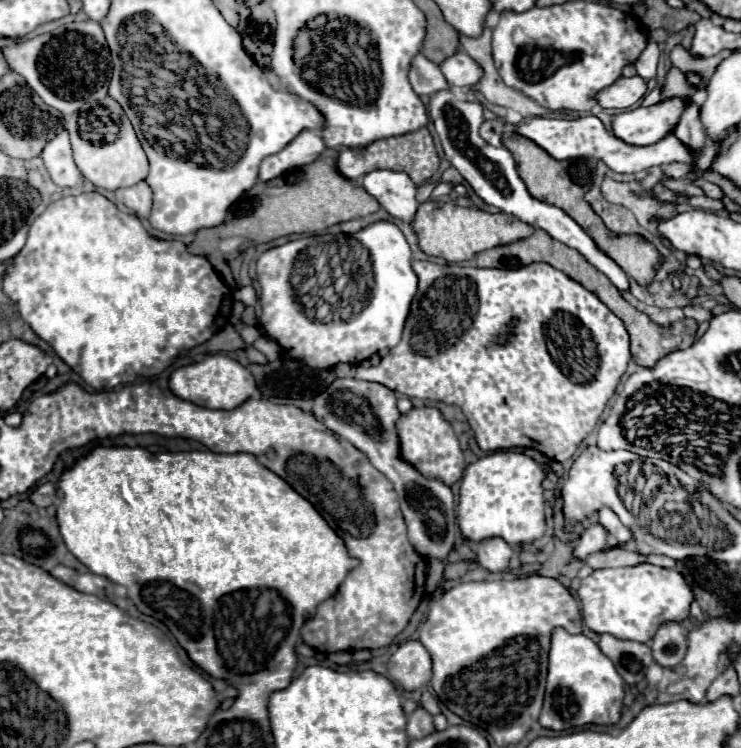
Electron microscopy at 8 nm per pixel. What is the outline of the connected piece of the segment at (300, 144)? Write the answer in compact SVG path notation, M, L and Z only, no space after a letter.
M304 128L290 144L286 144L278 154L272 154L260 164L260 180L272 180L280 174L314 162L324 152L324 142L318 130Z

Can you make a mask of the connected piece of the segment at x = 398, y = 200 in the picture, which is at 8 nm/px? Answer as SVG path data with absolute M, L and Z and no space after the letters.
M374 170L366 174L360 184L372 194L382 208L392 216L406 224L412 224L414 214L418 210L416 202L416 184L404 172L390 170Z

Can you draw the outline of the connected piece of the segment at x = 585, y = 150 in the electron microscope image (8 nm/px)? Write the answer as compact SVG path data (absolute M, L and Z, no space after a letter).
M586 116L578 120L546 120L546 118L526 118L524 124L518 126L518 134L534 140L538 146L542 146L552 158L556 160L572 160L572 158L600 158L604 160L614 172L640 172L648 170L652 166L662 166L668 162L694 162L700 170L708 170L710 162L716 156L716 146L708 144L702 152L694 154L690 152L674 134L662 138L656 144L650 146L632 146L626 144L624 140L616 138L612 132L604 128L600 118L596 116Z

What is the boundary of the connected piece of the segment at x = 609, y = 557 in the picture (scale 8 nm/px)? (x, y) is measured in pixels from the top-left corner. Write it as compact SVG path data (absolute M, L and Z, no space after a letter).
M608 548L588 556L588 566L592 568L614 568L614 566L634 566L640 562L650 562L668 568L668 556L642 556L638 552L628 552L624 548Z

